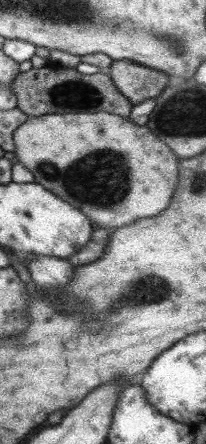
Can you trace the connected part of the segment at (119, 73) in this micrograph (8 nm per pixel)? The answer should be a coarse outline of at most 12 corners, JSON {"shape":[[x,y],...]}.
{"shape":[[126,60],[107,74],[133,106],[158,96],[172,79]]}

